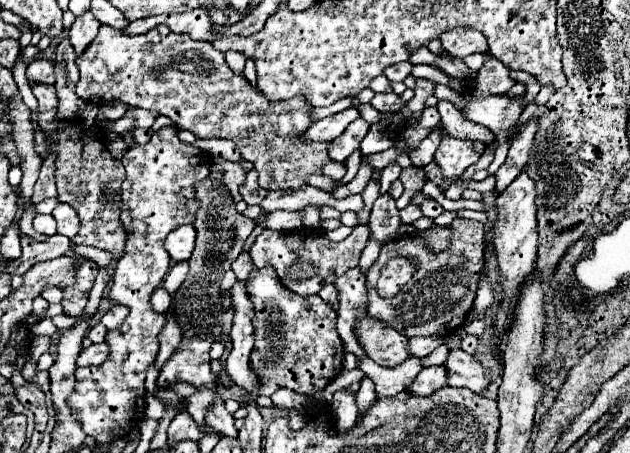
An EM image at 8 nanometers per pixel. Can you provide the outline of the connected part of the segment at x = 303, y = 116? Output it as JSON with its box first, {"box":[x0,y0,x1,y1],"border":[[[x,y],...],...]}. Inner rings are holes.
{"box":[77,25,329,189],"border":[[[101,25],[97,41],[89,45],[89,49],[77,59],[79,67],[79,83],[77,83],[77,95],[83,101],[97,101],[103,105],[105,101],[121,101],[131,107],[143,107],[149,111],[157,111],[161,115],[171,117],[171,121],[177,125],[177,129],[191,131],[195,137],[209,139],[219,137],[225,139],[225,127],[229,127],[229,141],[233,141],[241,153],[243,161],[249,161],[259,171],[259,187],[263,189],[299,189],[305,187],[305,179],[313,173],[319,173],[325,163],[329,163],[329,143],[301,143],[297,137],[311,125],[311,105],[305,105],[301,97],[295,97],[293,101],[267,101],[263,93],[253,87],[243,75],[235,75],[227,63],[225,55],[219,53],[213,45],[207,41],[195,41],[189,35],[183,33],[169,33],[167,37],[161,37],[157,29],[129,37],[113,27]],[[153,65],[165,65],[165,77],[161,81],[153,81],[149,77],[149,67]]]}

